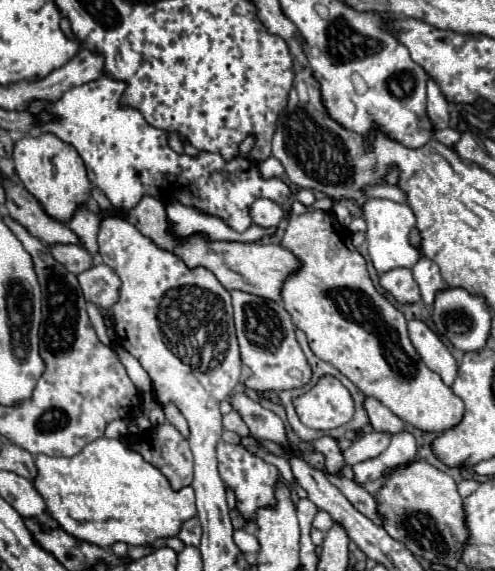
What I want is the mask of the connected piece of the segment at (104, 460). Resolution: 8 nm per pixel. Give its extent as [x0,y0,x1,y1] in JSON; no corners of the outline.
[33,438,195,548]

